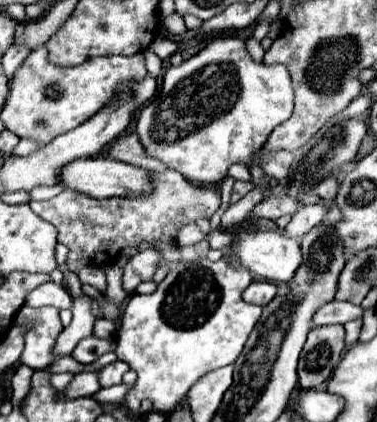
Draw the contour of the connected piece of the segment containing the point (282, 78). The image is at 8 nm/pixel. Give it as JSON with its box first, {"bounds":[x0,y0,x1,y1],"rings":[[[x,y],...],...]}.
{"bounds":[136,37,294,199],"rings":[[[216,37],[198,55],[178,67],[170,65],[166,69],[162,91],[158,99],[142,107],[136,131],[148,155],[198,185],[216,185],[226,177],[232,163],[244,163],[252,182],[265,188],[265,199],[272,195],[272,188],[264,180],[262,168],[251,166],[250,161],[274,127],[290,119],[292,109],[294,91],[284,65],[254,63],[242,39]]]}

